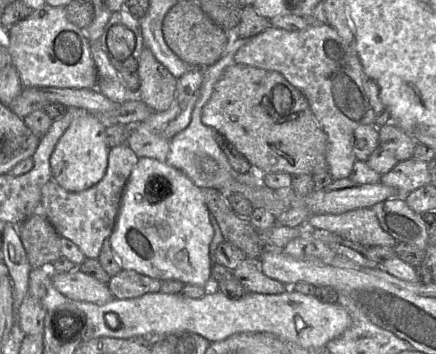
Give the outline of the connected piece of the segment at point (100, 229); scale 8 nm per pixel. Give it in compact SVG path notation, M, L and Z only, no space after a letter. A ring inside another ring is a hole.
M127 144L115 146L109 150L105 175L91 188L82 192L68 192L54 180L41 188L41 213L49 219L58 234L75 243L86 258L98 259L104 241L109 239L124 187L138 160L139 157Z

